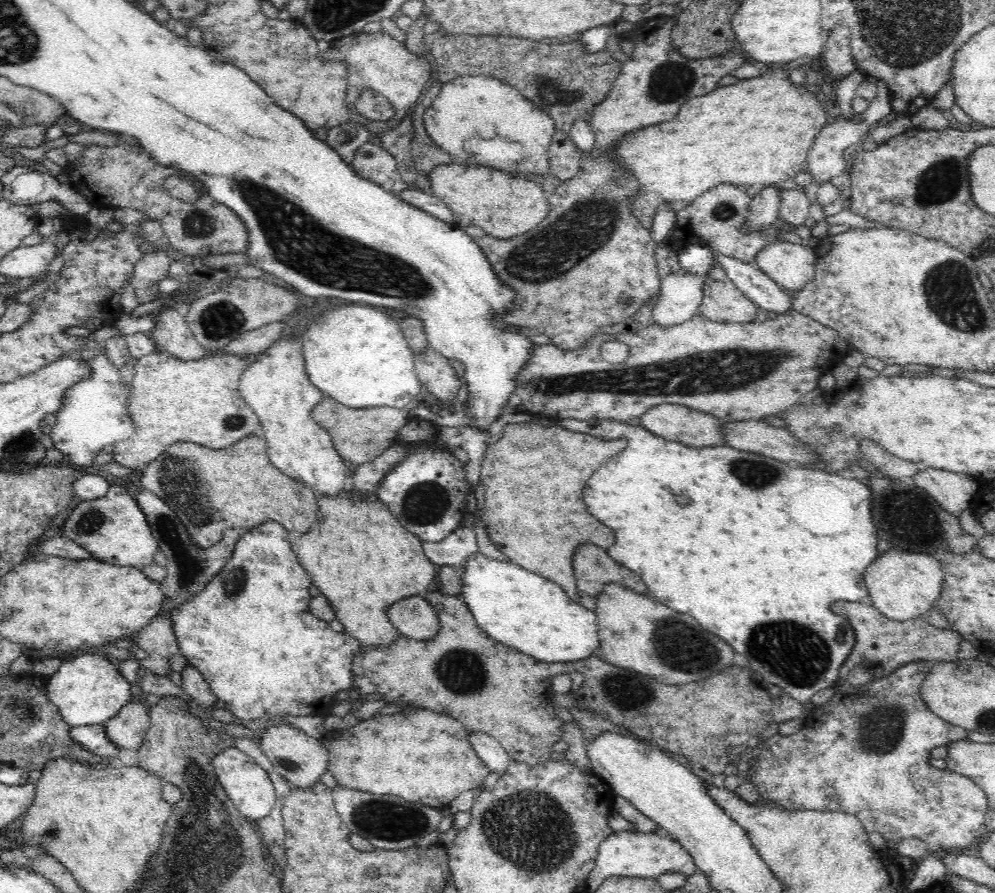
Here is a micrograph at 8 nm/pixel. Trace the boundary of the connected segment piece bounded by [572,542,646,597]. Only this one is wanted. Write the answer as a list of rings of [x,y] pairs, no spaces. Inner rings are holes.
[[[594,543],[582,544],[574,550],[573,570],[577,578],[577,592],[580,595],[597,597],[606,584],[616,582],[644,594],[646,584],[638,574],[620,566],[606,550]]]

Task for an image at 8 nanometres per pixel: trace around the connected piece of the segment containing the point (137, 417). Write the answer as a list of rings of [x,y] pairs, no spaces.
[[[158,348],[138,359],[127,403],[134,419],[135,434],[118,442],[113,460],[135,470],[156,460],[174,442],[194,442],[208,448],[226,448],[234,442],[259,433],[258,415],[241,398],[239,381],[251,359],[214,353],[198,360],[183,361]]]

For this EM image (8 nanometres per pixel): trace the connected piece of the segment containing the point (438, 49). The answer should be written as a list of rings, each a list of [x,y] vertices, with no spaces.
[[[448,33],[435,39],[428,52],[440,83],[459,76],[486,74],[518,88],[522,96],[534,102],[534,106],[550,114],[555,122],[555,133],[548,150],[548,160],[551,176],[557,176],[562,182],[578,174],[584,154],[570,137],[571,125],[584,121],[586,114],[591,114],[598,104],[602,104],[618,78],[622,65],[608,50],[590,53],[586,51],[584,43],[578,40],[546,44],[520,37]]]

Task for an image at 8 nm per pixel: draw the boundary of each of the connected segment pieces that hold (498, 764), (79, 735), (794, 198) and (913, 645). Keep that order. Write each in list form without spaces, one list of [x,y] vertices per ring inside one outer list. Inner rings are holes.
[[[472,732],[470,736],[472,747],[482,762],[489,768],[489,772],[498,772],[503,775],[510,766],[510,755],[497,738],[486,732]]]
[[[105,723],[72,726],[69,737],[72,742],[101,757],[118,758],[120,754],[120,748],[112,744],[106,734]]]
[[[800,188],[784,189],[780,192],[780,218],[791,226],[810,223],[810,206],[812,201]]]
[[[860,601],[834,602],[832,610],[834,610],[834,614],[842,614],[844,618],[848,618],[855,632],[856,646],[852,648],[850,656],[846,657],[839,670],[839,680],[845,680],[852,686],[858,687],[868,684],[868,682],[874,682],[878,678],[886,678],[894,670],[918,660],[932,660],[934,662],[956,662],[959,660],[960,642],[962,642],[963,637],[950,628],[940,629],[935,627],[928,623],[926,617],[912,618],[912,620],[908,621],[896,621],[884,616],[874,605],[864,606]]]

